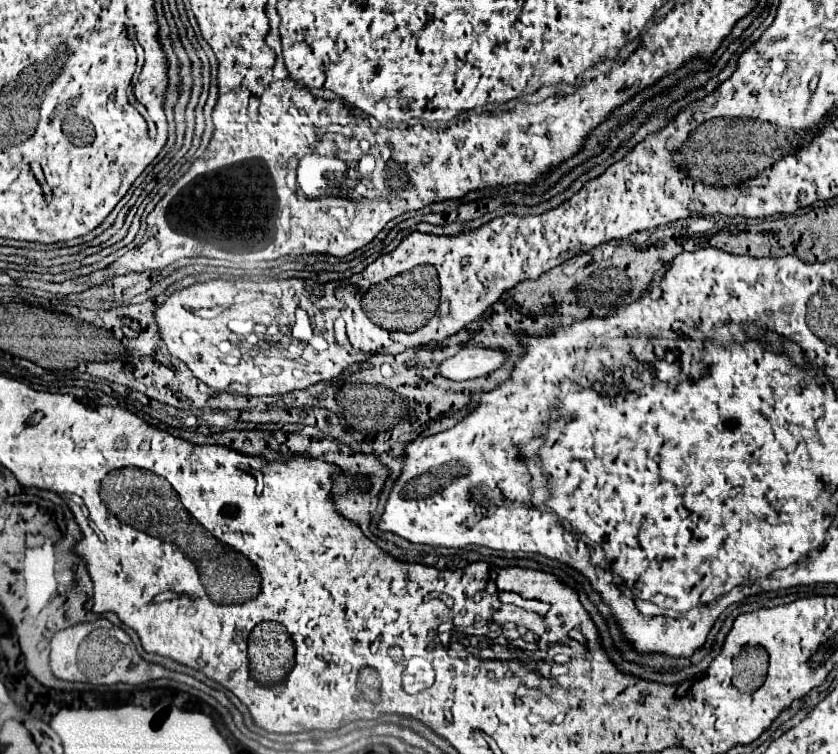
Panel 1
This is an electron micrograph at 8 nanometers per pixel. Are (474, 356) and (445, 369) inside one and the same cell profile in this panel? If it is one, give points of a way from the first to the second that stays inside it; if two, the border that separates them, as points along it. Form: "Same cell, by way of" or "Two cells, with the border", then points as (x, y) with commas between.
Same cell, by way of (460, 367)

